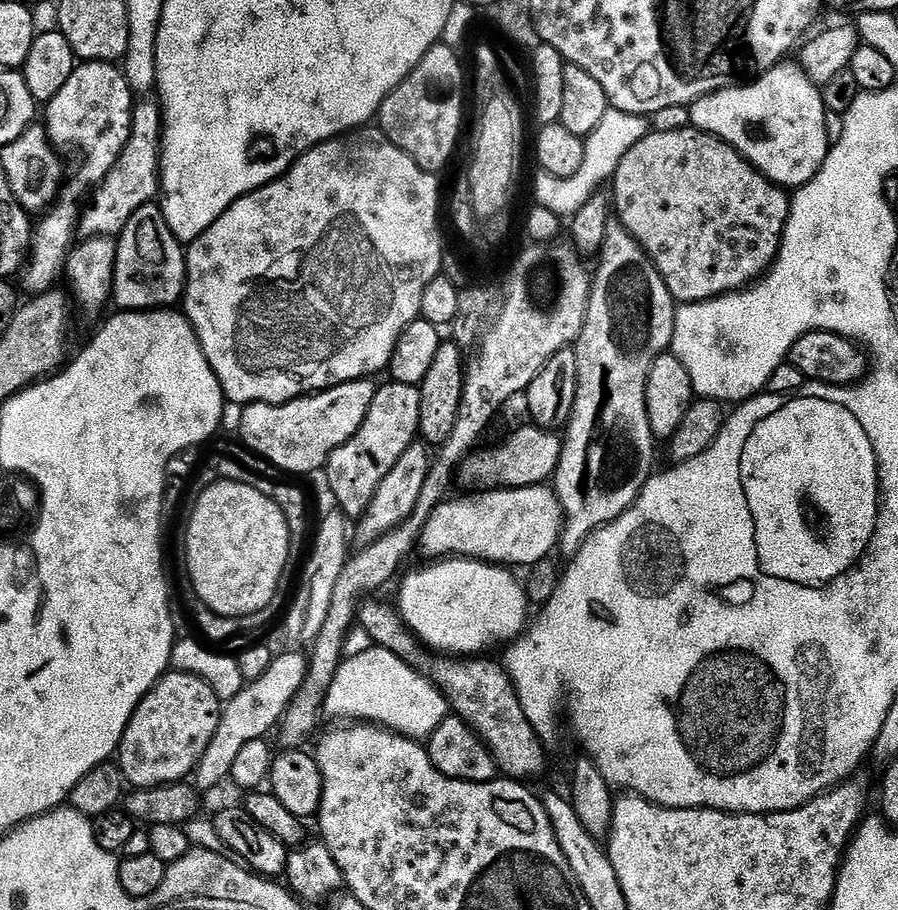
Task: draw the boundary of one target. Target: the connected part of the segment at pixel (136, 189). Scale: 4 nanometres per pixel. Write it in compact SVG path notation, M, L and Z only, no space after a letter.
M155 99L144 100L132 110L132 133L128 144L122 150L118 162L110 170L110 174L95 189L96 197L92 200L92 208L83 211L78 221L78 232L81 237L96 236L115 237L124 229L127 220L141 211L144 204L154 192L154 179L158 174L158 139L162 134L162 109Z

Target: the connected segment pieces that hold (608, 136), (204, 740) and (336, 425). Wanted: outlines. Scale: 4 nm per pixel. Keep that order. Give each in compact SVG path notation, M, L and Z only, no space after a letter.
M609 107L606 114L602 114L602 122L598 122L598 126L594 126L594 130L584 140L584 153L582 154L582 166L578 166L575 174L570 174L570 178L562 178L556 180L547 172L537 171L536 177L532 180L532 192L536 195L535 203L539 207L545 208L547 212L552 212L558 217L571 218L576 212L582 208L591 196L597 195L601 191L600 188L611 181L614 170L622 162L622 158L626 158L626 154L630 150L634 150L634 146L638 146L638 142L642 142L642 138L646 138L650 131L649 121L642 116L634 114L626 114L622 110Z
M165 675L152 685L147 696L136 705L120 739L118 771L136 790L162 788L191 777L218 730L222 704L211 686L199 676L172 675Z
M371 379L351 380L323 392L313 392L284 404L249 404L240 416L240 440L256 456L280 472L308 476L327 465L329 458L362 426L377 385Z

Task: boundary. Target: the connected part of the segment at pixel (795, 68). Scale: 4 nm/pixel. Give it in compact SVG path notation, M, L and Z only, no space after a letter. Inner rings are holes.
M781 62L776 67L771 68L770 71L765 72L763 76L735 88L725 88L722 92L713 92L710 96L703 96L701 100L696 101L691 105L690 112L692 112L692 120L690 120L691 127L698 132L705 132L708 136L715 136L716 139L721 140L722 143L728 144L735 152L739 152L741 156L760 174L772 184L779 186L784 190L795 190L803 188L804 185L809 184L814 178L814 174L821 166L824 165L824 160L828 156L828 149L830 147L828 142L828 135L826 134L826 118L829 113L824 109L824 100L820 97L821 89L813 84L808 79L802 68L797 63Z

